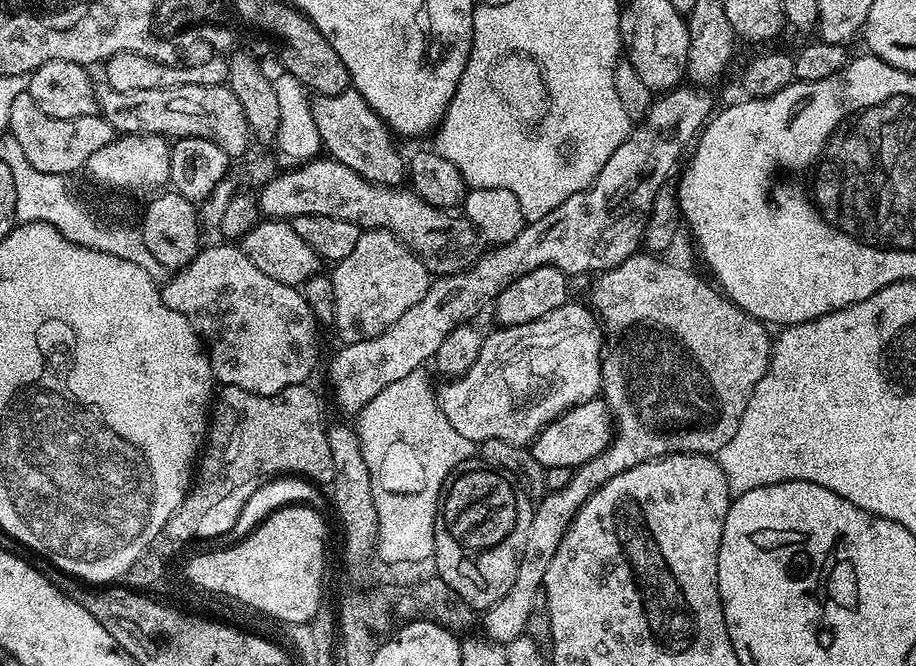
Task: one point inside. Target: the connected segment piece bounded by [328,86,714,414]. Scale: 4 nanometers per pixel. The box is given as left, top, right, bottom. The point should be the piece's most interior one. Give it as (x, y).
(598, 228)

